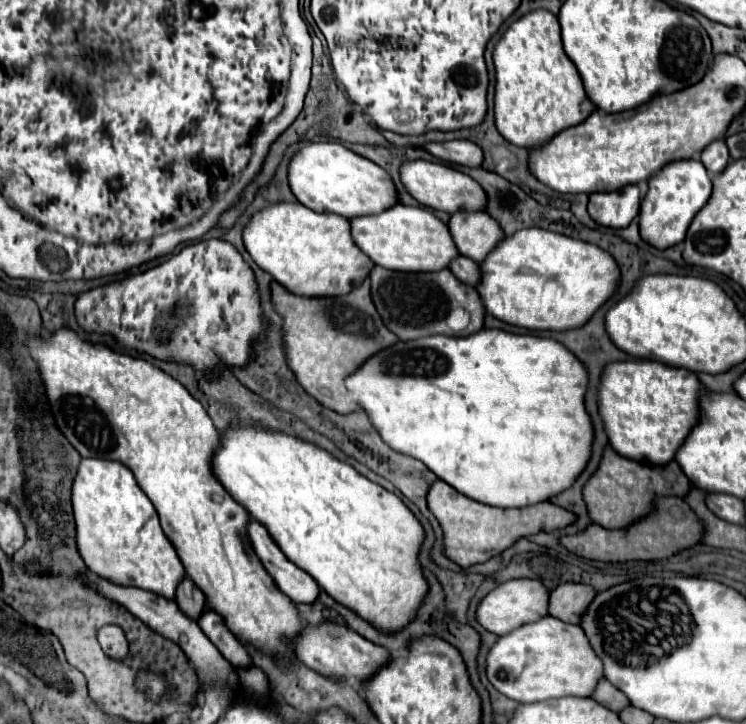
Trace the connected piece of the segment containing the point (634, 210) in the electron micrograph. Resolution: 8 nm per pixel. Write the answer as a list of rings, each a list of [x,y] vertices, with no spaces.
[[[626,185],[612,193],[592,193],[588,201],[590,217],[604,227],[624,229],[640,211],[640,191],[636,185]]]

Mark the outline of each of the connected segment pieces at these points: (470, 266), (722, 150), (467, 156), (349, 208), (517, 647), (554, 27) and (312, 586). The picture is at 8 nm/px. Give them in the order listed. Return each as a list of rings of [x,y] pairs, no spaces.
[[[458,257],[458,259],[454,259],[452,261],[452,265],[450,265],[450,271],[462,281],[462,283],[466,283],[466,285],[470,285],[470,287],[476,287],[478,283],[480,283],[480,271],[478,271],[478,263],[474,263],[472,259],[468,259],[468,257]]]
[[[722,139],[710,143],[710,145],[702,151],[700,161],[704,163],[706,171],[710,171],[710,175],[716,175],[716,173],[724,171],[726,165],[728,165],[728,161],[730,161],[730,155],[728,155],[728,147],[726,147],[726,143],[724,143]]]
[[[446,141],[446,143],[430,143],[426,149],[442,159],[464,167],[480,167],[482,165],[482,149],[470,141]]]
[[[312,143],[300,149],[292,157],[288,179],[292,193],[302,205],[320,213],[336,213],[346,219],[378,215],[386,207],[398,203],[398,193],[390,175],[376,163],[356,155],[340,143]]]
[[[544,617],[536,623],[528,623],[524,627],[518,627],[510,635],[502,635],[496,645],[488,653],[488,665],[486,665],[488,681],[506,697],[518,701],[518,703],[534,703],[534,701],[546,701],[546,699],[560,699],[560,697],[590,697],[590,691],[594,689],[594,683],[602,679],[602,661],[598,655],[594,655],[594,649],[590,647],[590,641],[586,639],[586,633],[580,625],[562,623],[554,617]]]
[[[536,9],[508,27],[494,47],[496,127],[516,147],[544,147],[552,135],[588,119],[596,105],[588,99],[576,65],[562,49],[558,17]]]
[[[258,521],[250,523],[248,537],[250,537],[250,543],[252,543],[256,555],[260,557],[260,561],[264,563],[268,573],[274,577],[276,585],[294,603],[314,603],[318,599],[318,593],[320,593],[318,583],[306,571],[302,571],[298,565],[294,565],[282,553],[282,549],[278,549],[278,545],[274,543],[274,539],[270,537],[268,529],[262,523],[258,523]]]

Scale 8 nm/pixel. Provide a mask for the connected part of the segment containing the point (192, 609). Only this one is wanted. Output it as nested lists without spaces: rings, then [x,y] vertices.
[[[184,579],[176,591],[176,603],[180,611],[184,611],[184,615],[198,621],[198,615],[202,615],[204,611],[206,599],[204,599],[204,593],[190,579]]]

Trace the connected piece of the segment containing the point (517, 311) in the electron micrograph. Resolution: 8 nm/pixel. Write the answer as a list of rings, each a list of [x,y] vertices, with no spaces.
[[[536,227],[522,229],[500,241],[480,263],[480,271],[482,283],[476,289],[486,311],[500,321],[534,331],[582,327],[616,293],[620,283],[620,267],[608,251]]]

